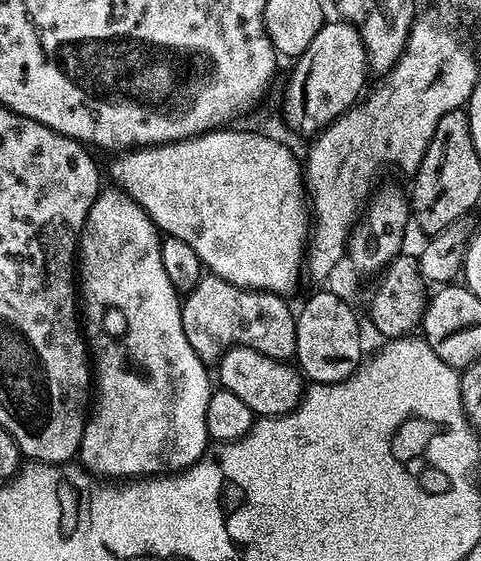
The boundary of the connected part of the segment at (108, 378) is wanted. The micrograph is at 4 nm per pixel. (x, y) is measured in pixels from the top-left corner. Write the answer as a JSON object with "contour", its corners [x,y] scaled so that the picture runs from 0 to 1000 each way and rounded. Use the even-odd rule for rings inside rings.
{"contour":[[[235,333],[206,340],[166,422],[175,597],[200,651],[200,718],[185,736],[170,781],[279,781],[279,806],[287,806],[287,781],[304,781],[291,777],[291,770],[328,766],[328,752],[345,752],[345,813],[362,813],[370,834],[387,834],[430,804],[428,740],[441,697],[437,670],[428,665],[435,661],[383,595],[374,522],[349,503],[349,487],[341,481],[333,408],[268,344],[252,333]]]}

